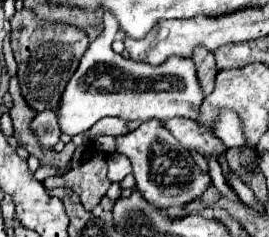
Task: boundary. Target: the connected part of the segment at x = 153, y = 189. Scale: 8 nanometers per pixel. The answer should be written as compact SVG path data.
M158 119L144 121L136 131L116 137L116 151L126 155L132 163L132 175L142 197L160 211L168 207L182 207L202 197L212 185L212 177L202 177L202 169L192 155L170 135Z

